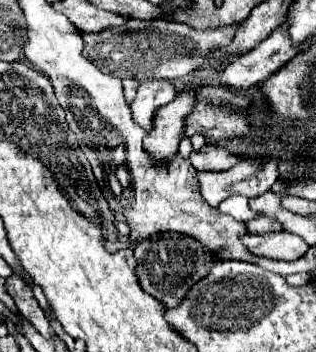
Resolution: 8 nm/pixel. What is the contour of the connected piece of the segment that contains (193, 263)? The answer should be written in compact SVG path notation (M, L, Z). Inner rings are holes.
M175 231L149 235L139 245L135 245L133 253L137 259L135 277L139 285L145 293L161 301L165 307L175 307L175 303L179 303L179 299L183 299L183 295L217 263L217 257L207 247L203 247L203 243Z

